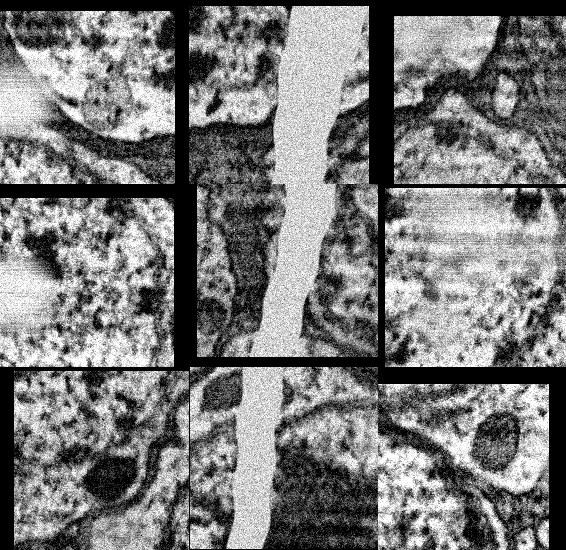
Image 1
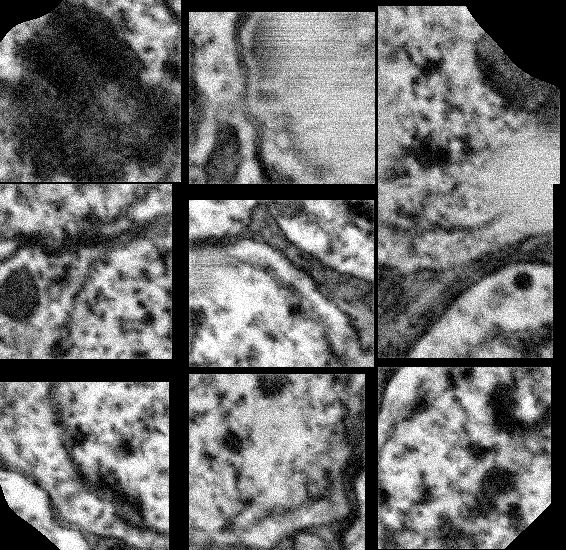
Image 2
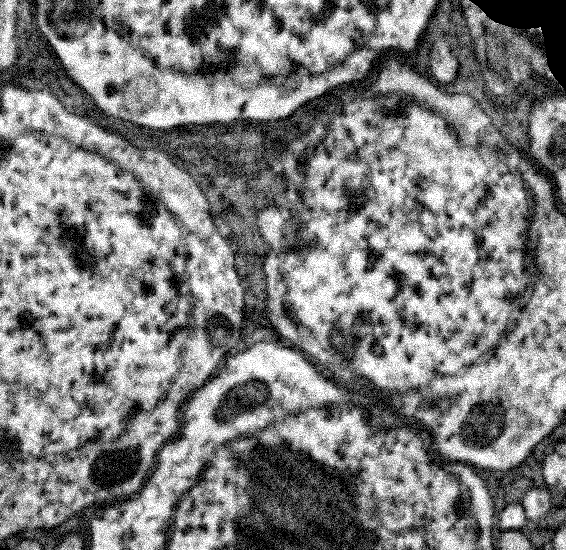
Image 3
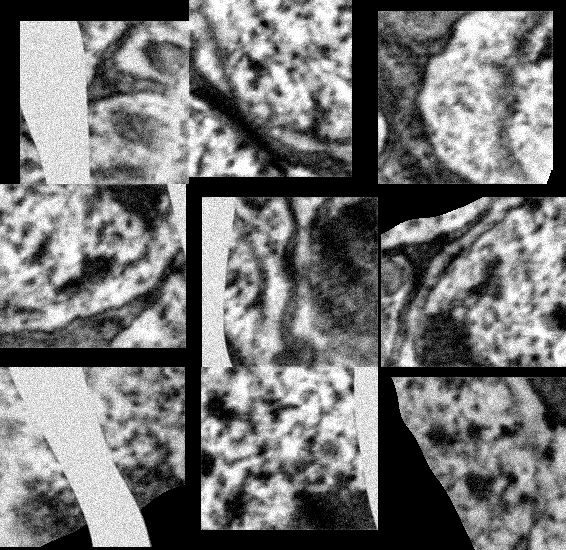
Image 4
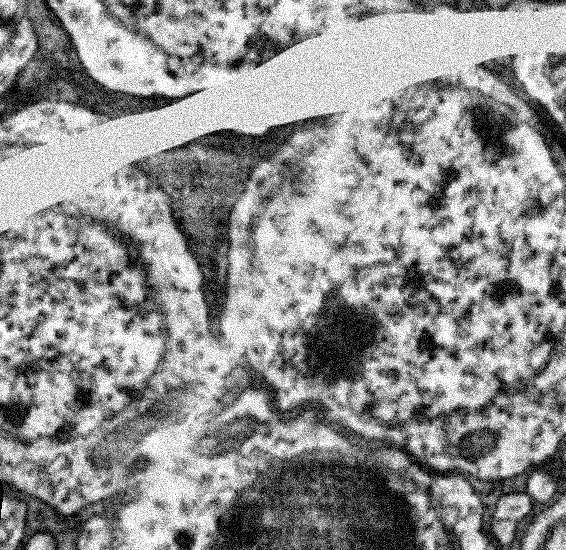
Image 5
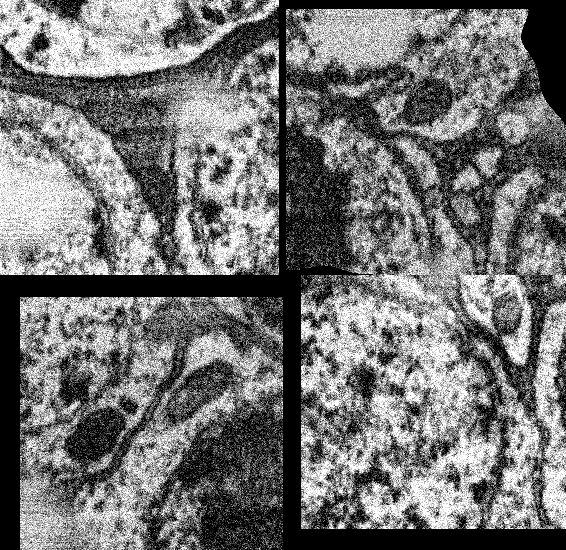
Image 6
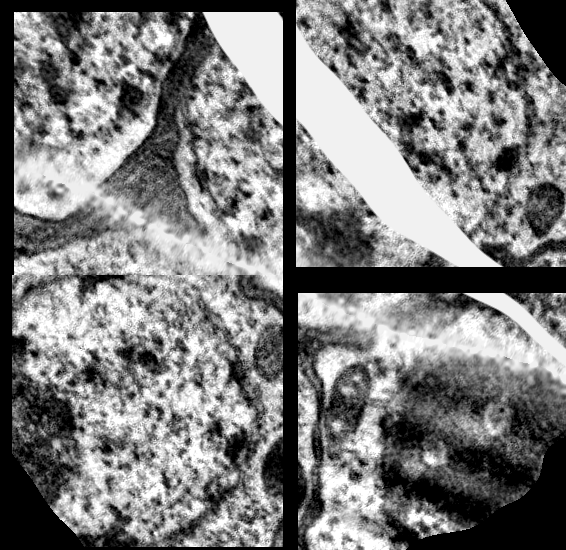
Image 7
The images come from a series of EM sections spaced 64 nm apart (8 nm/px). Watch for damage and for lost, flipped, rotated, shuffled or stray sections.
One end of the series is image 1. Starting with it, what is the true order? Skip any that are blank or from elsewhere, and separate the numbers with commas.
1, 3, 2, 6, 7, 5, 4

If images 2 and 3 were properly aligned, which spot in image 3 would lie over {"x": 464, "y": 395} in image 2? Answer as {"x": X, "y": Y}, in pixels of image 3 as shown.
{"x": 228, "y": 51}

